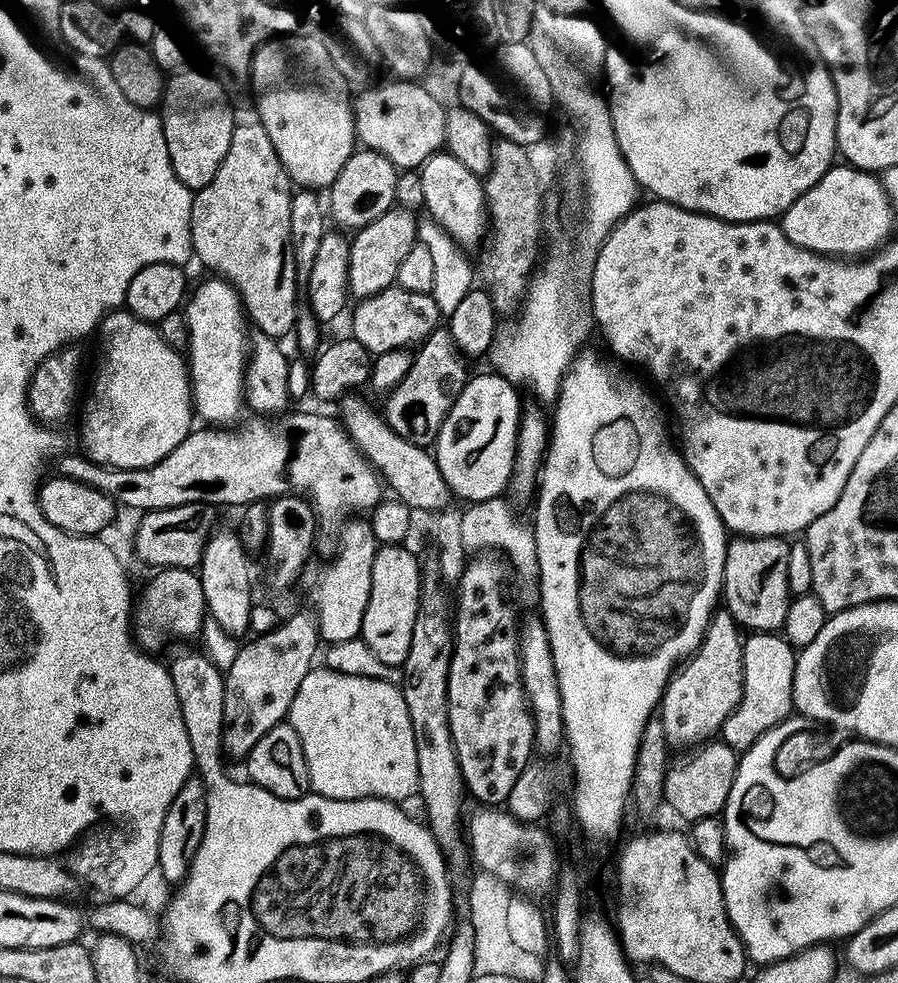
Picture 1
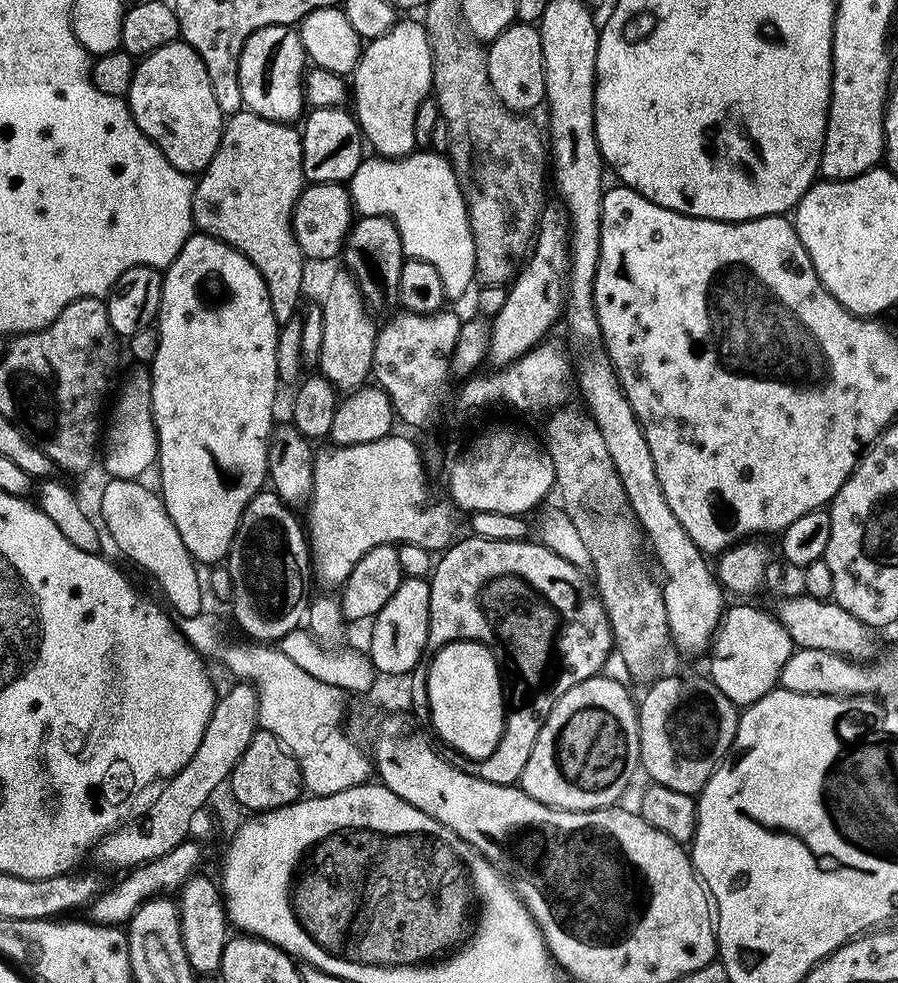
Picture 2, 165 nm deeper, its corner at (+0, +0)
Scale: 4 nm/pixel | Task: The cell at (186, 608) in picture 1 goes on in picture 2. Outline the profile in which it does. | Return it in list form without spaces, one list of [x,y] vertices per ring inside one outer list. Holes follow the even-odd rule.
[[[139,479],[110,480],[102,499],[100,520],[103,527],[106,532],[108,527],[117,550],[126,559],[133,560],[142,571],[149,572],[156,579],[175,613],[198,615],[205,606],[200,576],[196,573],[197,561],[193,560],[190,550],[186,550],[186,542],[182,542],[182,534],[178,534],[178,526],[174,526],[159,491],[152,489],[151,492],[140,483],[144,482]]]

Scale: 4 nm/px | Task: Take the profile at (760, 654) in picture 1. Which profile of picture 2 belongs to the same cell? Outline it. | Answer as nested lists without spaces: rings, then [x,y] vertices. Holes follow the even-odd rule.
[[[736,602],[727,609],[720,618],[714,639],[707,657],[707,675],[712,684],[730,698],[737,706],[747,706],[758,702],[777,687],[782,674],[782,666],[791,658],[794,645],[790,634],[780,625],[775,615],[770,616],[760,608],[748,604],[752,602]]]

